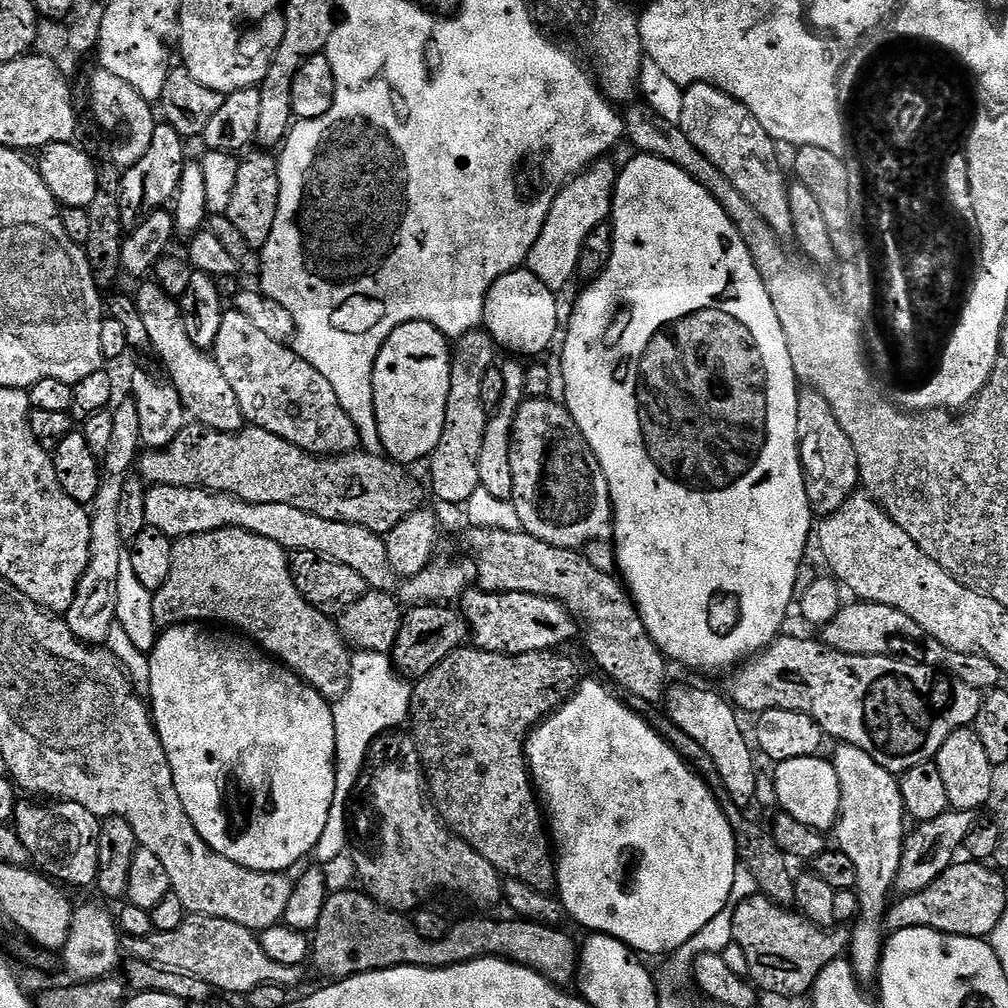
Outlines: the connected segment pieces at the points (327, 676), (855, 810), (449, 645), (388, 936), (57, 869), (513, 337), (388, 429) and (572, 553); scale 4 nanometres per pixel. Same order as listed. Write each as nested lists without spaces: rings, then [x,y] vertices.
[[[223,528],[201,536],[184,536],[173,543],[170,578],[155,592],[152,601],[157,629],[201,622],[211,622],[216,626],[229,624],[232,627],[229,629],[251,640],[261,652],[275,658],[315,692],[322,694],[325,700],[339,700],[348,688],[350,649],[340,637],[337,621],[325,612],[319,612],[310,606],[310,602],[306,602],[306,598],[302,598],[298,586],[294,586],[289,553],[278,546],[278,542],[270,542],[270,538],[262,538],[258,534],[250,534],[250,530],[237,528]]]
[[[841,743],[840,748],[836,753],[830,756],[834,770],[838,774],[838,782],[840,783],[840,815],[834,825],[834,833],[836,832],[836,840],[839,851],[846,854],[846,858],[850,858],[850,862],[854,862],[854,870],[857,871],[855,893],[860,903],[860,914],[856,917],[851,925],[852,930],[852,947],[850,949],[850,963],[854,974],[860,979],[861,985],[868,986],[868,983],[875,981],[880,974],[880,958],[884,955],[884,945],[886,943],[886,931],[884,929],[884,913],[888,911],[890,898],[888,895],[893,895],[894,885],[896,883],[896,875],[900,869],[900,859],[902,858],[902,850],[904,849],[904,837],[906,835],[906,827],[904,828],[904,820],[906,821],[906,813],[904,811],[904,803],[902,802],[902,794],[900,793],[899,779],[893,773],[888,772],[882,766],[878,766],[878,762],[874,762],[874,758],[870,758],[864,750],[858,750],[858,746],[850,746],[849,744]]]
[[[440,604],[412,606],[404,612],[404,621],[390,653],[391,661],[401,676],[419,678],[430,674],[438,662],[442,662],[468,639],[468,623],[455,607]]]
[[[363,891],[336,892],[327,897],[317,926],[311,933],[312,964],[325,976],[325,981],[335,982],[348,976],[357,976],[363,972],[377,972],[387,968],[449,968],[462,962],[481,960],[487,956],[497,956],[500,960],[508,960],[512,964],[521,964],[538,974],[542,974],[557,986],[568,986],[576,978],[576,969],[580,963],[577,941],[572,941],[564,933],[563,927],[547,928],[538,922],[511,918],[512,920],[491,920],[490,917],[472,916],[469,920],[460,920],[449,927],[446,938],[430,940],[422,938],[418,930],[414,930],[411,919],[403,912],[397,912],[373,900]]]
[[[66,800],[49,805],[43,808],[40,804],[17,803],[14,827],[22,846],[26,846],[28,859],[43,875],[61,886],[73,884],[76,888],[91,889],[98,874],[101,817],[90,814],[90,810],[78,806],[78,802]]]
[[[527,268],[516,269],[514,271],[511,271],[510,274],[498,277],[498,279],[496,279],[494,283],[492,283],[491,286],[488,288],[487,296],[484,299],[484,306],[483,306],[483,318],[484,318],[483,327],[485,328],[485,331],[490,333],[490,335],[492,336],[492,340],[495,341],[497,347],[501,351],[506,350],[508,351],[508,354],[519,356],[522,358],[525,358],[524,356],[532,356],[528,358],[537,357],[534,355],[542,353],[553,342],[556,334],[557,336],[559,335],[560,329],[558,330],[558,322],[560,318],[558,316],[557,300],[559,300],[557,298],[557,295],[554,292],[550,291],[550,289],[546,286],[546,284],[542,283],[541,280],[538,279],[538,277],[535,274],[533,274]]]
[[[425,320],[406,322],[402,326],[398,326],[394,330],[394,334],[390,334],[390,338],[386,338],[386,342],[382,346],[382,350],[374,362],[372,381],[374,382],[374,410],[376,411],[376,418],[378,420],[378,434],[380,435],[382,446],[384,447],[383,455],[387,456],[388,459],[394,460],[398,464],[412,466],[415,460],[424,462],[431,457],[432,451],[438,446],[438,438],[442,438],[442,426],[446,422],[446,398],[450,398],[451,365],[452,350],[449,337],[442,335],[434,326],[430,326],[430,322],[426,322]]]
[[[472,528],[469,533],[468,548],[476,559],[474,580],[479,591],[525,592],[545,596],[547,600],[557,600],[558,603],[565,604],[582,629],[582,640],[584,636],[584,644],[588,647],[593,662],[609,676],[607,679],[611,683],[616,682],[626,690],[625,693],[628,696],[642,698],[649,704],[655,704],[656,701],[659,703],[665,697],[669,661],[650,638],[625,585],[615,575],[603,573],[597,567],[590,566],[583,551],[575,548],[559,548],[550,542],[542,542],[542,538],[534,538],[529,532],[523,530],[507,532],[500,529]]]

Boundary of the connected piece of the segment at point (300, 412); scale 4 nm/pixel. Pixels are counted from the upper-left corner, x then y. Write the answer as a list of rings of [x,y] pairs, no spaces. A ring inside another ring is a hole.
[[[235,310],[225,311],[210,352],[222,374],[226,374],[226,382],[230,382],[234,389],[238,406],[251,427],[266,430],[314,456],[339,456],[357,451],[360,433],[350,422],[346,410],[342,410],[338,394],[334,394],[334,386],[330,386],[330,382],[326,382],[326,378],[322,378],[322,374],[318,374],[318,370],[314,370],[314,366],[310,366],[310,362],[301,358],[287,343],[262,334],[262,330],[252,325],[246,314]]]

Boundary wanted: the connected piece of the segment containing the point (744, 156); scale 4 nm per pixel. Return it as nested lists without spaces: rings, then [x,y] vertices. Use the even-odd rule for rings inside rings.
[[[709,84],[687,85],[678,127],[707,160],[714,162],[730,186],[734,186],[738,194],[746,198],[746,202],[768,223],[770,230],[774,230],[781,238],[791,237],[789,181],[784,180],[780,160],[776,157],[777,141],[766,134],[766,130],[762,130],[762,122],[758,122],[758,118],[754,118],[754,114],[750,114],[742,102]]]

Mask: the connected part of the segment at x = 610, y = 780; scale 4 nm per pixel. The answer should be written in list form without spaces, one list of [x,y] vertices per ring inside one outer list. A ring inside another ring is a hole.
[[[581,679],[576,691],[569,696],[562,707],[551,716],[536,725],[528,734],[526,759],[535,791],[542,801],[547,823],[550,825],[550,840],[554,845],[554,884],[558,889],[558,899],[564,911],[572,916],[587,931],[602,936],[618,938],[624,945],[637,954],[660,956],[671,954],[681,948],[710,918],[728,905],[730,886],[734,886],[734,874],[738,867],[736,843],[730,822],[724,814],[721,801],[716,796],[708,781],[702,779],[688,763],[660,737],[660,733],[641,713],[629,708],[623,699],[619,700],[611,692],[607,683],[599,684],[596,680]]]

